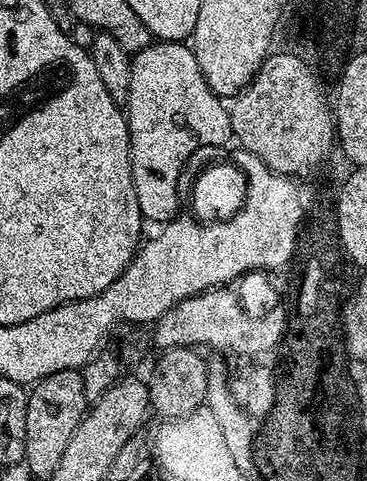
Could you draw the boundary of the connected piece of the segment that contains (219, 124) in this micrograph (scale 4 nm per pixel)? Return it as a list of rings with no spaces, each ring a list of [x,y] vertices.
[[[153,41],[146,49],[132,55],[130,89],[126,96],[126,118],[132,180],[134,193],[138,197],[141,220],[148,222],[149,219],[150,222],[156,223],[155,225],[171,223],[179,212],[176,210],[180,207],[180,195],[176,190],[180,187],[180,170],[183,169],[184,162],[199,147],[220,147],[227,139],[233,138],[229,108],[225,100],[212,92],[210,85],[206,85],[206,77],[202,77],[202,69],[198,69],[198,61],[187,42]]]

